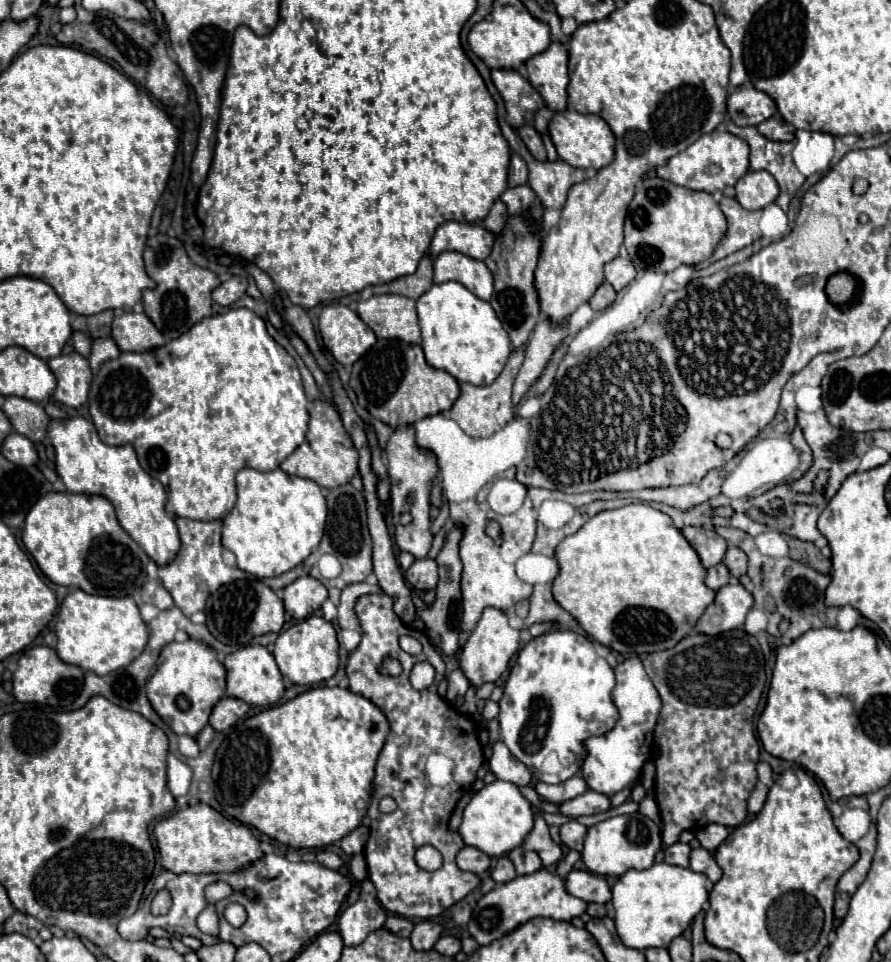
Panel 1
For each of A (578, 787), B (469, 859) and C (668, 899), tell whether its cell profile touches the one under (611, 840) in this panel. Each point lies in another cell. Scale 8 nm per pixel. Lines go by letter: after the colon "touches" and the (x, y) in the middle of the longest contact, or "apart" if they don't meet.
A: apart
B: apart
C: touches (635, 869)

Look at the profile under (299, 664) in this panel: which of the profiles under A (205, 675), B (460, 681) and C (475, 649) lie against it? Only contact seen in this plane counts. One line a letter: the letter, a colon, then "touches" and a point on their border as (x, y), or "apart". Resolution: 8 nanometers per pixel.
A: apart
B: apart
C: apart

